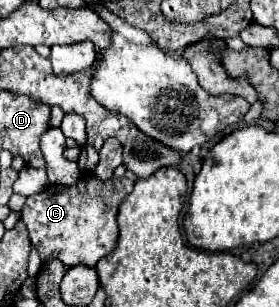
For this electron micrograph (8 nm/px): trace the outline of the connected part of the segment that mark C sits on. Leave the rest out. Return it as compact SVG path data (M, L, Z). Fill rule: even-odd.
M90 176L80 178L72 186L48 186L44 192L26 198L20 220L26 224L40 260L44 264L60 260L66 268L78 264L94 268L96 262L116 246L116 212L128 192L132 192L132 184L128 178L102 182Z

